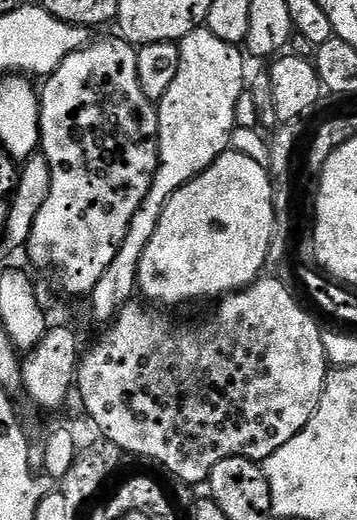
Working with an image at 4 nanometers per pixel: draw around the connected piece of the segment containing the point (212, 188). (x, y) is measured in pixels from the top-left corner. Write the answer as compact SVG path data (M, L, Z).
M226 151L219 154L215 159L215 163L211 163L209 169L204 169L197 178L187 182L179 191L175 191L173 198L166 203L163 215L159 219L159 227L155 227L155 235L151 235L151 243L147 243L147 251L143 251L143 259L139 263L137 289L140 296L146 302L156 303L161 307L169 307L165 305L181 305L184 301L195 301L199 297L220 299L228 294L237 292L239 289L245 289L248 285L252 285L258 277L262 276L265 269L265 260L269 254L269 244L273 238L273 230L278 228L279 225L279 215L273 210L273 187L273 179L269 175L268 168L255 163L255 159L236 151Z

